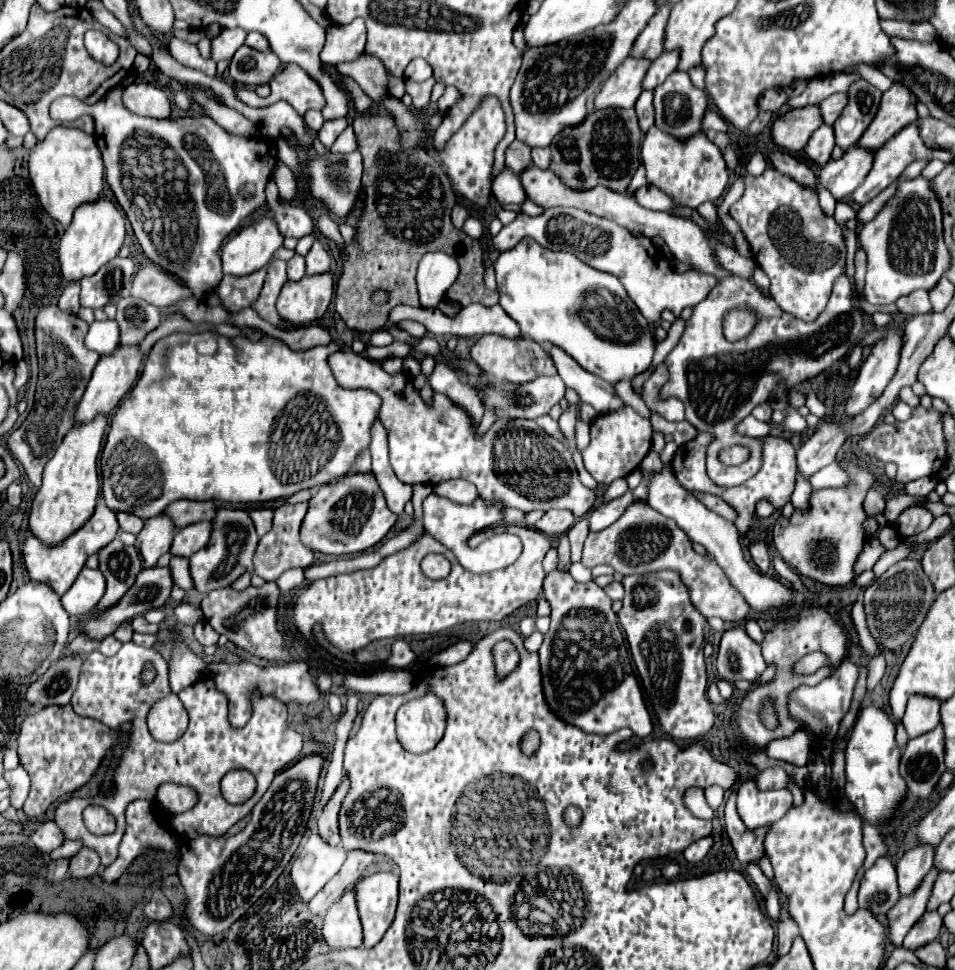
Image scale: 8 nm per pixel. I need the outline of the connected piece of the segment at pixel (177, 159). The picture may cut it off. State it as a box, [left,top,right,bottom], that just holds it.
[88,85,276,299]

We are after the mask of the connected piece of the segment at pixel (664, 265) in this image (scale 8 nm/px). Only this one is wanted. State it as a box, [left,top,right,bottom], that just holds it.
[494,207,716,323]

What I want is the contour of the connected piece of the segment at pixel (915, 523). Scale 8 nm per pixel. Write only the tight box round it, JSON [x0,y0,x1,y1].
[896,507,934,535]

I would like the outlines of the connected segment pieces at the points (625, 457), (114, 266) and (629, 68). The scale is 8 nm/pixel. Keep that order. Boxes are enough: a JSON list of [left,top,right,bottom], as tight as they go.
[[582,405,652,485],[80,257,136,309],[594,57,650,109]]

